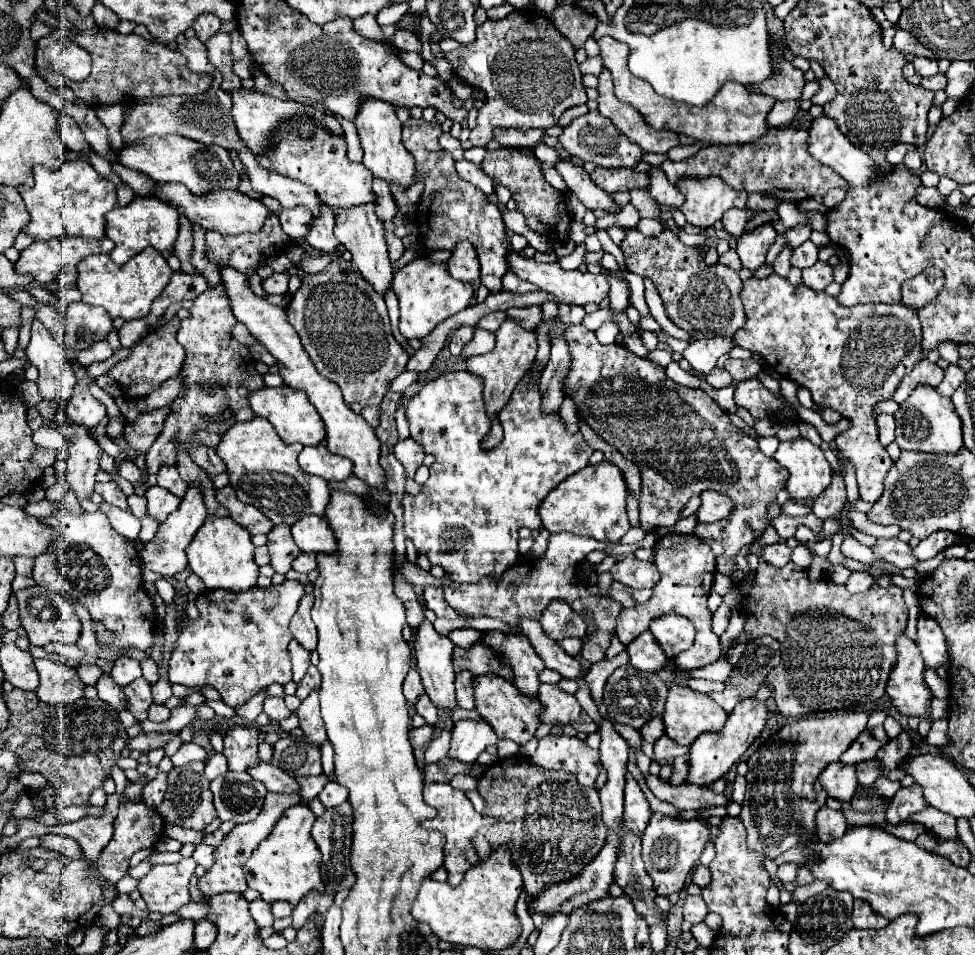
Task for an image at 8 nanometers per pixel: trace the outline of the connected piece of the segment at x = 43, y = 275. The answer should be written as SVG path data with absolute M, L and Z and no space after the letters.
M59 238L49 242L33 242L25 250L21 250L19 260L15 262L15 272L31 274L39 284L53 282L61 268L63 252Z

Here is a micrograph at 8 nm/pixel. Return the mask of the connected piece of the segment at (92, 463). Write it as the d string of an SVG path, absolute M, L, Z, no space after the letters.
M45 418L45 424L59 430L69 440L69 460L67 460L67 482L69 488L77 494L79 500L87 500L93 494L95 474L99 472L99 458L103 448L89 434L89 428L67 418L65 424L57 424L51 418Z

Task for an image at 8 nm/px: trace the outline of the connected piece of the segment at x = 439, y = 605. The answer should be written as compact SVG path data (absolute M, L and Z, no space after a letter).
M427 586L423 588L423 598L425 598L425 604L427 608L431 608L439 618L457 618L457 612L451 610L451 606L445 604L443 600L442 588L433 588L433 586Z

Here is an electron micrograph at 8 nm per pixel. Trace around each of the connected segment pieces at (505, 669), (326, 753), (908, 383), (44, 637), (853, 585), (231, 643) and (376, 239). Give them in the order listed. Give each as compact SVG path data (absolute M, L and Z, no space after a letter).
M475 644L475 648L455 648L453 652L453 670L469 670L475 676L497 674L513 682L513 670L499 660L499 654L485 644Z
M327 742L321 748L321 756L323 756L323 770L329 778L333 778L333 746Z
M923 358L919 364L915 364L915 368L903 378L903 384L899 386L899 390L895 392L895 396L893 396L893 400L897 402L897 404L903 404L909 396L911 396L911 392L917 388L917 386L931 386L931 388L937 388L939 384L941 384L941 380L943 380L943 370L937 366L937 364L933 364L933 362L929 362L927 358Z
M31 586L27 590L17 592L19 600L19 616L21 616L21 628L27 632L29 642L33 646L45 646L49 642L59 644L77 644L81 636L81 622L73 610L73 606L55 592L47 592L47 588Z
M853 572L851 576L849 576L849 580L847 580L847 590L849 592L853 592L853 594L857 594L857 592L865 592L865 590L869 590L871 588L871 584L873 584L873 578L869 576L869 574L863 574L863 572Z
M285 580L279 586L259 588L253 586L251 590L243 592L243 596L231 596L231 592L219 592L219 590L205 590L197 596L197 608L199 616L195 620L185 618L183 614L183 594L175 594L173 602L177 606L177 644L169 658L169 682L171 684L183 684L191 688L203 688L211 686L215 688L223 702L231 708L245 704L249 698L253 698L261 688L269 684L287 684L291 680L291 660L287 652L287 644L291 642L289 622L291 616L297 612L297 604L303 596L303 584L297 580Z
M365 204L351 210L339 210L339 216L335 216L335 236L337 240L353 254L353 266L359 270L359 274L365 278L367 284L375 288L377 294L385 296L385 292L391 288L393 280L393 268L387 254L385 244L385 230L381 220L375 216L375 204Z

